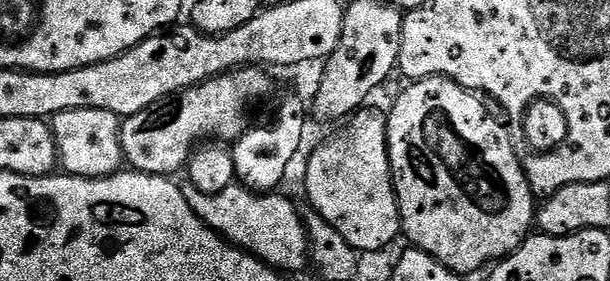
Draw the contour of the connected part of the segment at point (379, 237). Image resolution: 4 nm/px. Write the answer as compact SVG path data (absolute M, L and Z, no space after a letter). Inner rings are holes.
M360 109L350 116L338 128L338 131L334 135L334 138L325 140L323 144L317 148L316 152L311 156L308 167L308 177L306 186L306 198L311 198L310 206L319 213L321 217L333 226L341 235L345 241L349 243L351 247L354 247L357 252L367 250L378 250L385 246L387 243L396 240L396 237L400 234L401 224L399 222L399 203L395 199L395 185L391 182L391 162L389 161L389 153L387 152L387 115L384 112L379 111L367 111L368 109Z

